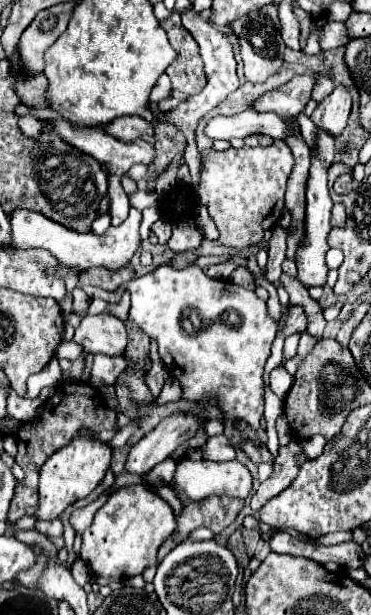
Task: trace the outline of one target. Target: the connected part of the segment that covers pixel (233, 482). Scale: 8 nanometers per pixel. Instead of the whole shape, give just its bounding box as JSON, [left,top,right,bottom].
[173,459,253,501]

